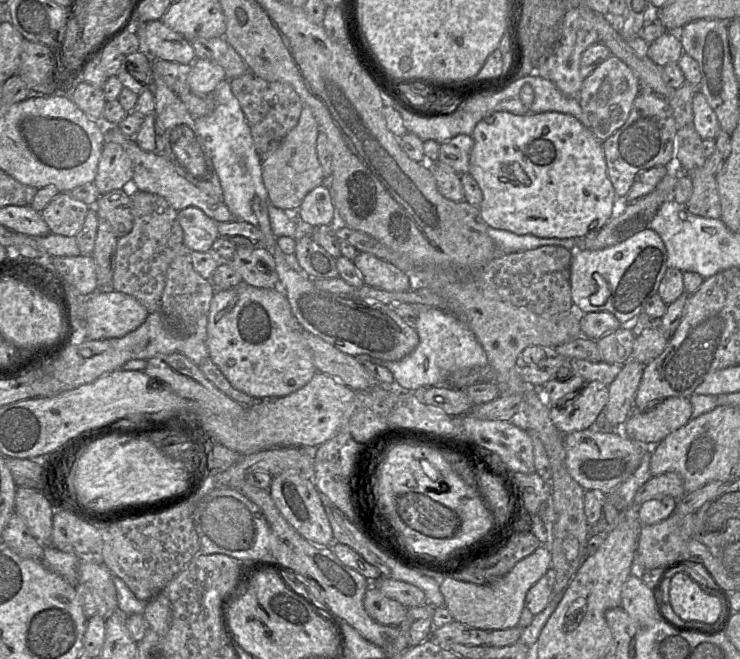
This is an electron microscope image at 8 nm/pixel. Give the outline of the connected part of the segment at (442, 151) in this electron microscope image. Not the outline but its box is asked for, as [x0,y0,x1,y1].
[438,135,473,175]

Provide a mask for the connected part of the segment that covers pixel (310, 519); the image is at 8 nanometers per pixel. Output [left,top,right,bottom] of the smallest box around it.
[269,473,333,546]

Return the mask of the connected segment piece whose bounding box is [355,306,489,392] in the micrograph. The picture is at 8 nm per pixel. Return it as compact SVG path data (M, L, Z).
M417 306L417 320L414 328L419 336L418 346L407 356L398 361L385 361L368 355L355 357L360 363L370 362L388 369L394 377L395 386L402 391L414 392L429 387L447 387L448 377L455 371L472 367L483 367L488 363L486 353L472 331L454 316L428 306Z

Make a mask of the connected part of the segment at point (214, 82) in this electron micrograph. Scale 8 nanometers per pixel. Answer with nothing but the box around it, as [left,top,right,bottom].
[188,59,227,94]

